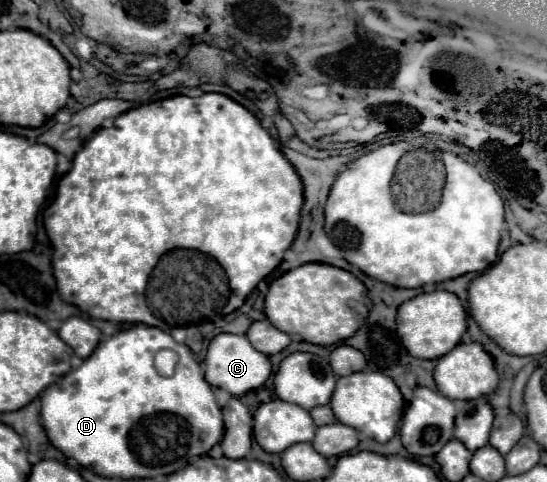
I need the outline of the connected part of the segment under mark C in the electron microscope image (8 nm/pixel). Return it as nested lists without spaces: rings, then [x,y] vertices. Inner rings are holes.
[[[221,333],[217,335],[207,349],[205,355],[205,379],[213,387],[225,389],[235,397],[241,397],[253,389],[261,389],[263,383],[271,375],[271,363],[269,357],[257,351],[245,335],[233,335],[233,333]]]

